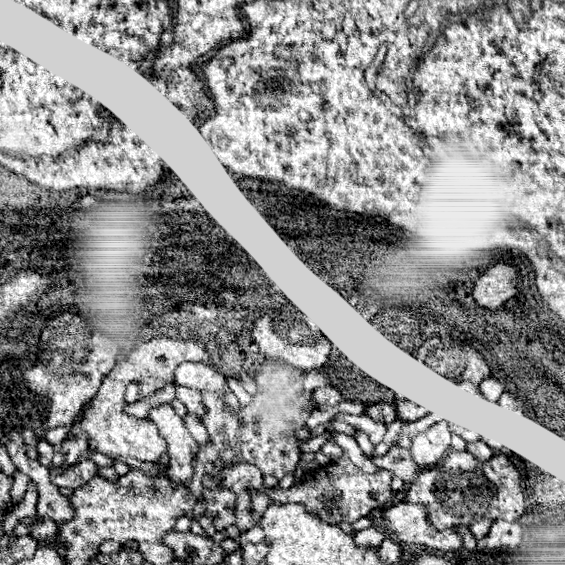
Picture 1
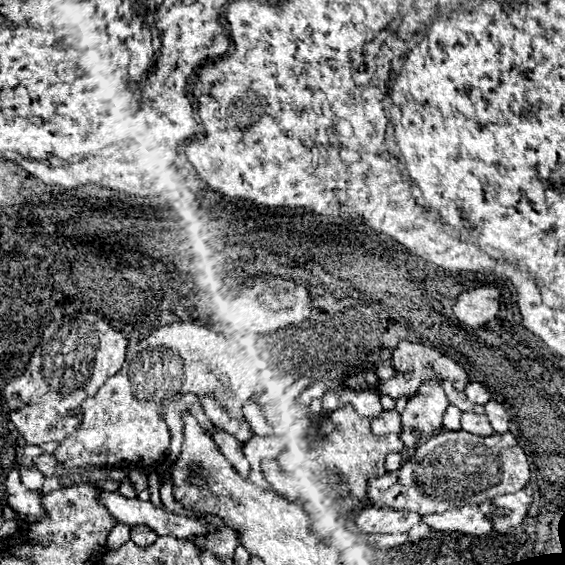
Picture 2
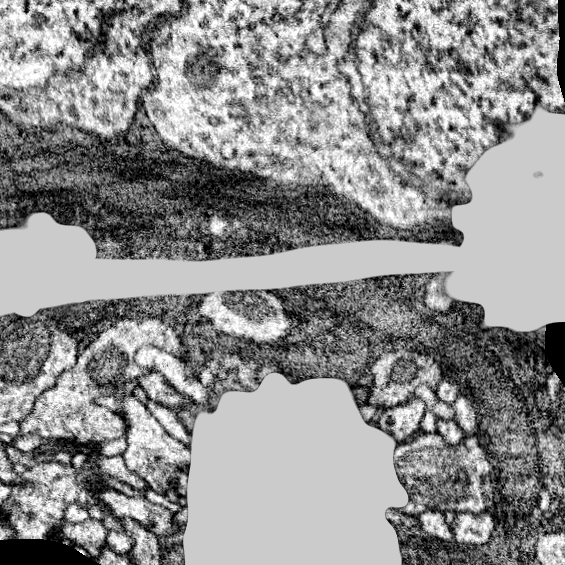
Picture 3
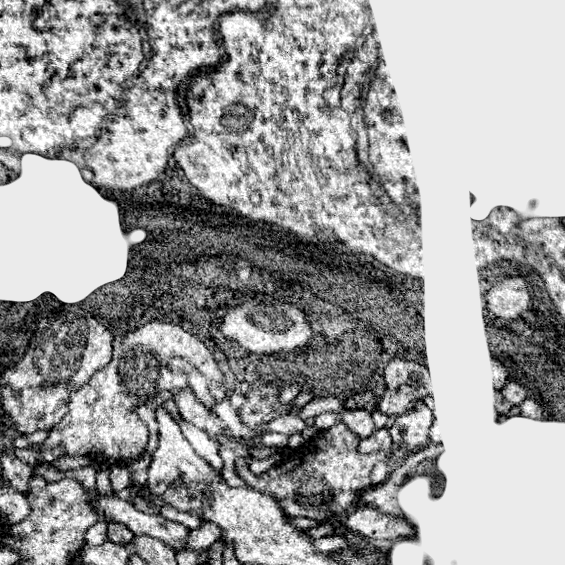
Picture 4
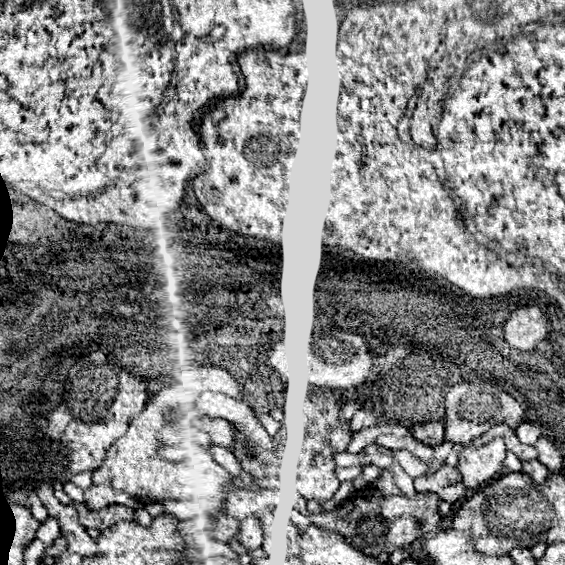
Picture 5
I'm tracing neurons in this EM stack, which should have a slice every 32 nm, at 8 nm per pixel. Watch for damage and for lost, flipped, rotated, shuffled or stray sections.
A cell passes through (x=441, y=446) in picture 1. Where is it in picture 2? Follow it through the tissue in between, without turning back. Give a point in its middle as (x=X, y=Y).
(x=423, y=416)

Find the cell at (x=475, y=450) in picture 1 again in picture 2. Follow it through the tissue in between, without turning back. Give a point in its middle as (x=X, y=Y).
(x=478, y=424)

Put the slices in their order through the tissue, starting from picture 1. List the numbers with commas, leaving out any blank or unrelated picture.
1, 5, 3, 4, 2

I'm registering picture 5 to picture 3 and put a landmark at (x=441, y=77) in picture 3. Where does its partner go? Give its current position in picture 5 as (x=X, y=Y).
(x=513, y=151)

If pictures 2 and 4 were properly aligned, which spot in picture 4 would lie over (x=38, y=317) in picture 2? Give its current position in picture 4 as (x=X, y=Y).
(x=30, y=310)

